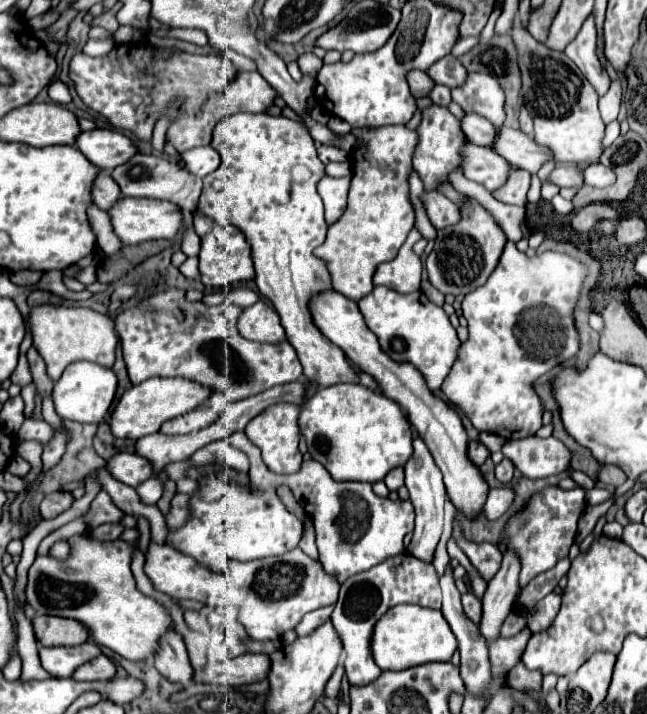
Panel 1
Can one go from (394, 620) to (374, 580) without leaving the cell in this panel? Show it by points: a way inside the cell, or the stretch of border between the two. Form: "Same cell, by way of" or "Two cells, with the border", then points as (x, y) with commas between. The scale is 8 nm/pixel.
Two cells, with the border (383, 671), (374, 662), (370, 652), (370, 640), (378, 620), (382, 619), (382, 616), (386, 615), (390, 608), (399, 605), (413, 604), (441, 610)

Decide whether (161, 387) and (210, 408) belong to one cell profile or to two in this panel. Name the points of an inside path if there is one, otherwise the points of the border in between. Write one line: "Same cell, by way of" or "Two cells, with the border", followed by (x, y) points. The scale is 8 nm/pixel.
Two cells, with the border (160, 431), (164, 422), (194, 411), (194, 408), (202, 404), (212, 393)

